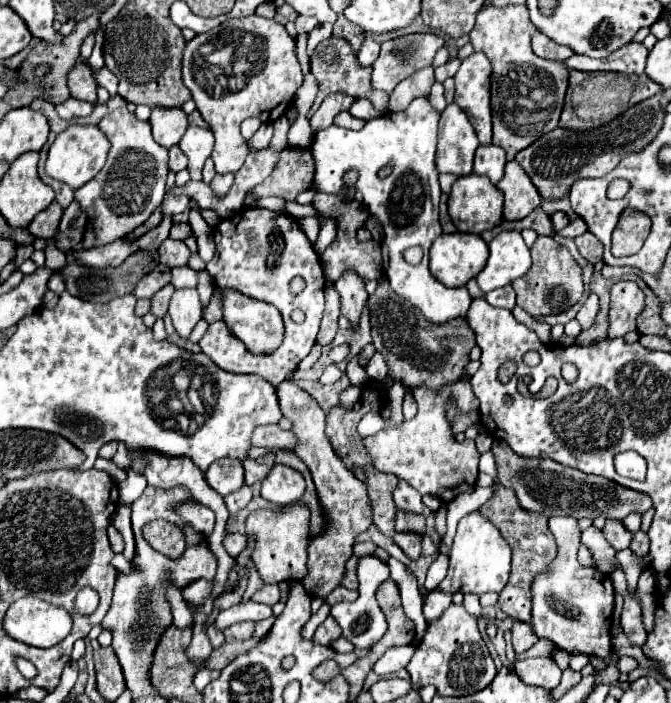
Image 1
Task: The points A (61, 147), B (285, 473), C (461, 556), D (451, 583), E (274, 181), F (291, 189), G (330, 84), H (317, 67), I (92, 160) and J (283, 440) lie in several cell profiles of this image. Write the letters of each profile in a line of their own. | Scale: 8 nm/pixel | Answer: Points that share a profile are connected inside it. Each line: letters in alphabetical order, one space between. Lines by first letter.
A I
B
C D
E F
G H
J

